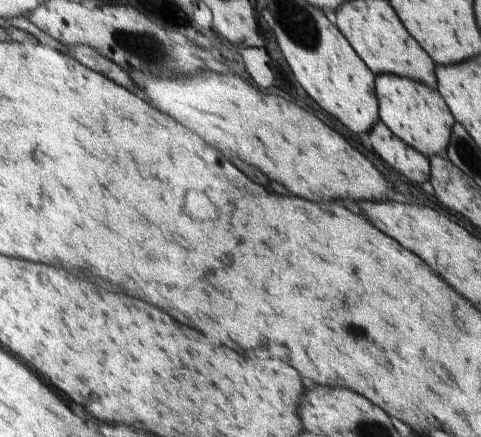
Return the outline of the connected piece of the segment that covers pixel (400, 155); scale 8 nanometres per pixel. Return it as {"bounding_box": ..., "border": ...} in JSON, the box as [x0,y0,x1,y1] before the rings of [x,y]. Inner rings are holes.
{"bounding_box":[370,121,429,184],"border":[[[381,121],[371,129],[370,142],[374,152],[378,152],[380,158],[394,168],[394,172],[404,174],[416,184],[429,181],[429,158],[399,140]]]}

